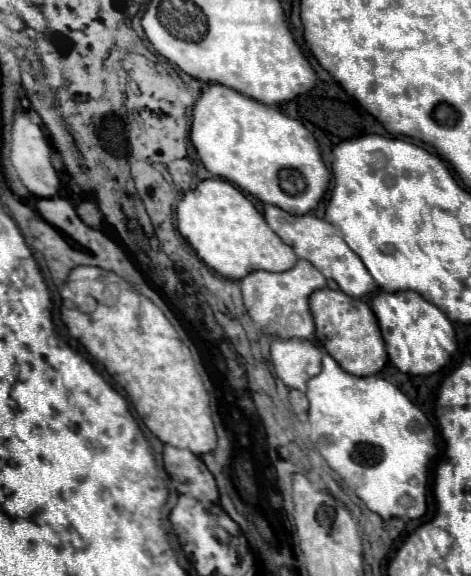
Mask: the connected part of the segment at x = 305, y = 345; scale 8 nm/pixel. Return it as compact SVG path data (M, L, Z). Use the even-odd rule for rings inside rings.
M272 341L270 353L276 377L290 389L306 391L306 381L320 373L322 353L310 341Z

